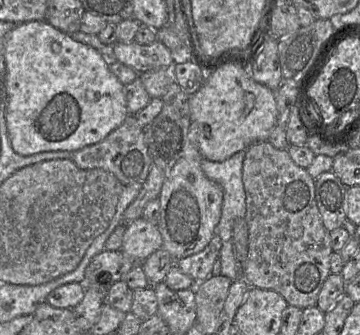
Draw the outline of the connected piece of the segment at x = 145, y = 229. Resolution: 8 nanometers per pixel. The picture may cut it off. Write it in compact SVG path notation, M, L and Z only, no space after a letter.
M143 217L127 223L121 251L136 263L142 263L152 253L162 248L162 237L157 224Z

